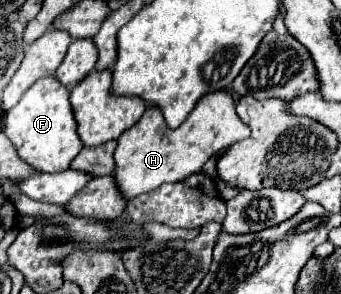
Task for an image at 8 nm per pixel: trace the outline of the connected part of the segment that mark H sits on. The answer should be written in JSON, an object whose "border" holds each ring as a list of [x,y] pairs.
{"border":[[[212,91],[210,95],[204,95],[196,103],[188,119],[176,129],[166,127],[162,111],[148,105],[140,121],[134,127],[126,129],[118,139],[118,147],[114,151],[116,159],[114,177],[118,189],[126,199],[132,199],[142,193],[158,189],[162,183],[184,181],[186,177],[200,173],[204,163],[214,153],[230,147],[236,141],[246,139],[248,135],[250,127],[246,127],[246,123],[238,119],[234,111],[234,97],[230,91]]]}

